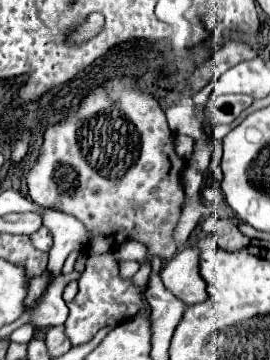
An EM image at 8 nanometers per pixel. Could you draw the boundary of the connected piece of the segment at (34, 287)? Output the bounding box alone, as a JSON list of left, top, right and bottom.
[23,278,49,308]

